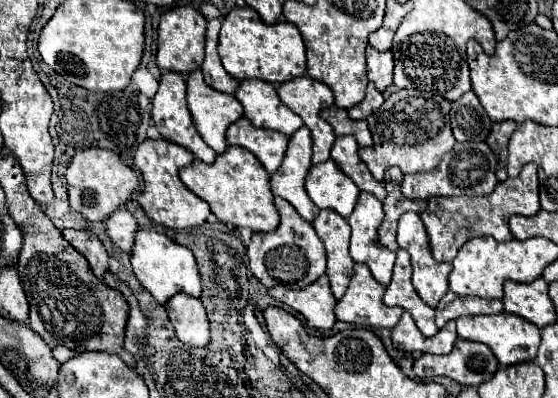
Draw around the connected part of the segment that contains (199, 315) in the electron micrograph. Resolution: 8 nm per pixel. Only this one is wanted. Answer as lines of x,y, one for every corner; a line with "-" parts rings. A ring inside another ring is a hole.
176,295
176,299
168,303
166,311
182,343
202,349
208,347
210,323
200,299
188,299
188,295

